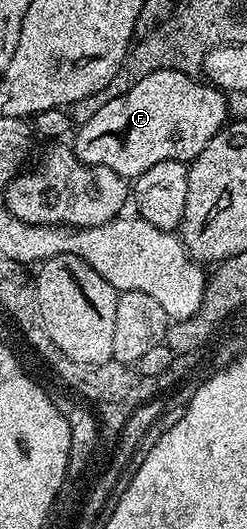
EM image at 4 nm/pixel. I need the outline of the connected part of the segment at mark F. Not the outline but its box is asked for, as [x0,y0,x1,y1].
[75,70,229,178]

